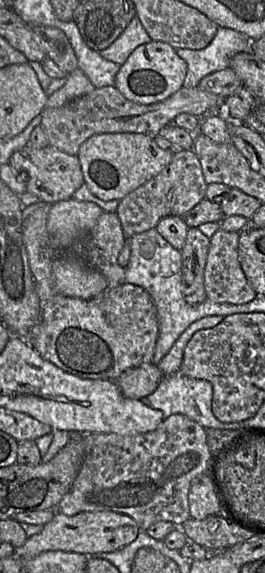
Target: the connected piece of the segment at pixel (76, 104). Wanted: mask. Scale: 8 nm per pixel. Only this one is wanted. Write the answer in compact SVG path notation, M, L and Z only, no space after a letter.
M115 86L95 88L92 92L80 96L60 107L45 107L40 127L43 129L48 144L67 153L77 155L80 146L89 137L102 133L141 133L152 139L159 131L180 113L188 113L198 118L209 115L211 108L223 110L225 98L201 90L199 87L181 87L163 101L153 104L139 104L126 99Z

